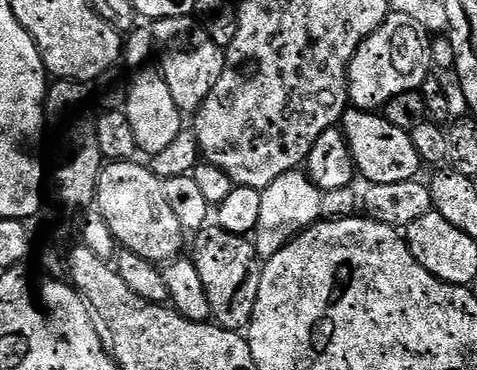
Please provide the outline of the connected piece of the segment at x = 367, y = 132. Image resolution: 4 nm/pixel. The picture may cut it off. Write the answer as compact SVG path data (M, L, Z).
M349 108L344 114L342 130L349 143L357 174L361 178L364 176L368 185L406 183L421 176L422 162L412 142L411 132L394 127L394 123L387 121L379 112Z

